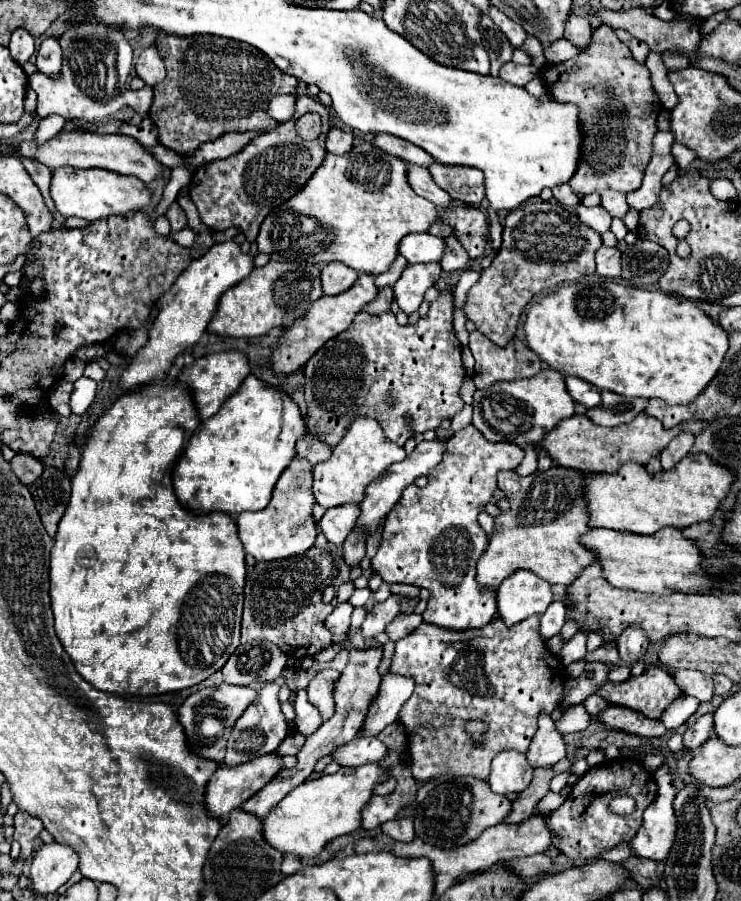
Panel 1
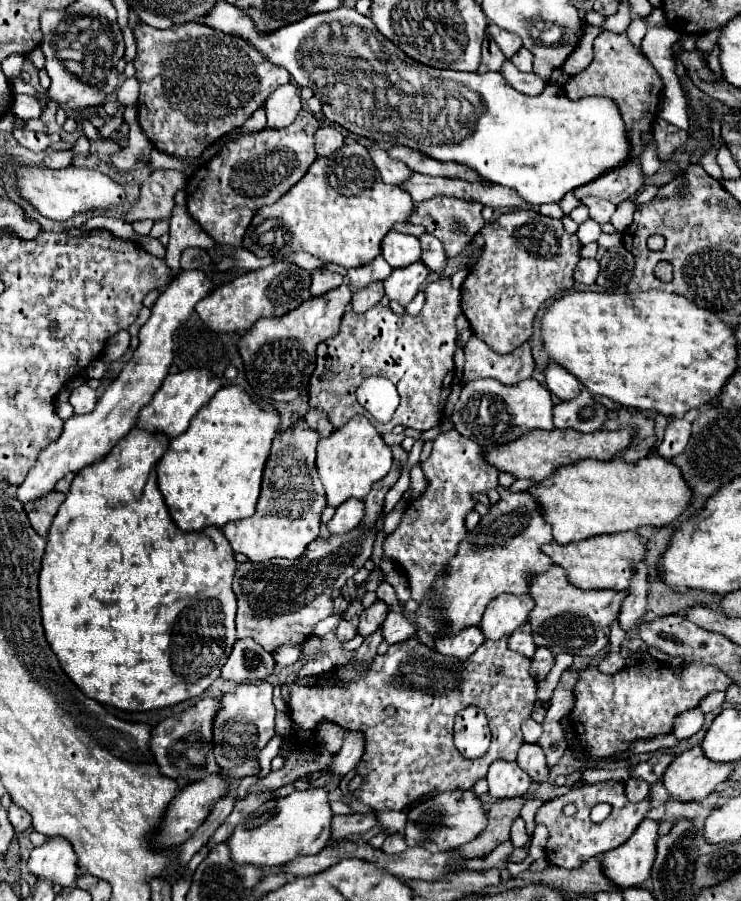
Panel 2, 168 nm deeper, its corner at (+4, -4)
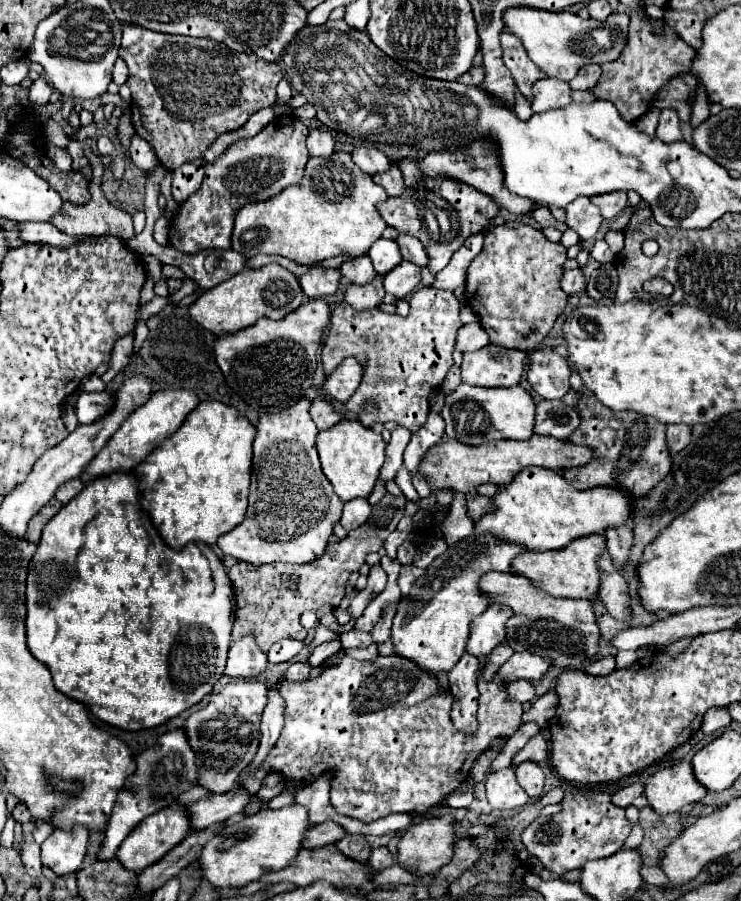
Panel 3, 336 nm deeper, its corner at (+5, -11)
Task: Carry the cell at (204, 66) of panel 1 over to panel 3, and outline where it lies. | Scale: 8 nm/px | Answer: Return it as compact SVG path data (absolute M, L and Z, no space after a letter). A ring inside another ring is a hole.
M123 25L119 57L129 67L127 85L131 89L131 119L135 133L153 147L165 169L177 169L187 161L199 159L219 135L243 127L253 113L275 105L275 87L283 77L277 63L269 63L247 53L235 53L213 39L165 35L141 29L139 25ZM159 77L167 79L169 83L161 83Z

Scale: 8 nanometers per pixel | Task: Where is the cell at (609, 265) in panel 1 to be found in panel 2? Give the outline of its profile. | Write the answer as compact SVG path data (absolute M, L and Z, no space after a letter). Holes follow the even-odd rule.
M582 258L574 270L574 280L582 284L594 284L600 270L600 262L596 258Z

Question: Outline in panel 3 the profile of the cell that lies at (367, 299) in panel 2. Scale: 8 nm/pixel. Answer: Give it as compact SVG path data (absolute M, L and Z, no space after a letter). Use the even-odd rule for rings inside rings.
M377 275L369 285L349 285L345 291L345 301L355 307L357 311L361 309L373 309L381 303L385 295L383 289L383 277Z

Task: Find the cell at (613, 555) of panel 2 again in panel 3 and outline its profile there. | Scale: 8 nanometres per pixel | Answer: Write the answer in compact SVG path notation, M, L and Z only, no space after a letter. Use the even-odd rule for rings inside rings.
M601 535L579 537L577 541L571 541L565 549L519 553L511 563L511 573L527 577L537 589L541 589L553 597L589 599L589 597L597 597L597 591L599 591L597 557L603 551L605 551L605 537L601 537Z

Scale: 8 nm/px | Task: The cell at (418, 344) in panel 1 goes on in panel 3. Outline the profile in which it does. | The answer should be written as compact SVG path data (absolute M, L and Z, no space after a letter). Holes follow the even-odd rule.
M423 287L413 293L411 301L411 311L407 317L399 315L389 315L379 309L365 309L365 311L355 311L351 305L339 303L331 315L331 331L327 335L325 347L323 347L323 367L325 375L329 375L345 357L355 357L357 361L363 363L363 381L357 389L357 393L349 399L349 403L335 403L337 409L357 413L363 425L371 423L385 423L385 421L395 421L411 431L421 429L429 415L429 395L435 391L437 385L443 383L449 367L453 365L453 349L455 349L455 339L457 331L463 327L459 319L459 303L453 295L453 291L439 291L433 287ZM373 401L377 409L373 413L365 411L365 403Z

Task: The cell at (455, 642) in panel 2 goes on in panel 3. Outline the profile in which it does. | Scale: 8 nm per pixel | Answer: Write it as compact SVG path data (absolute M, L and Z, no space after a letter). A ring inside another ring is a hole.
M463 653L459 663L449 671L449 687L453 695L451 721L465 733L473 733L477 729L477 669L477 657Z

